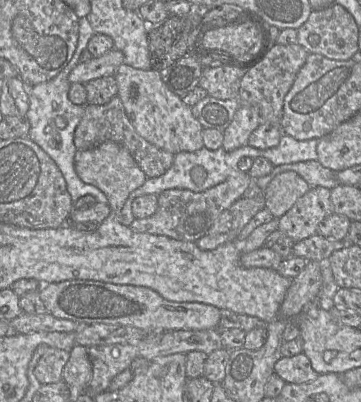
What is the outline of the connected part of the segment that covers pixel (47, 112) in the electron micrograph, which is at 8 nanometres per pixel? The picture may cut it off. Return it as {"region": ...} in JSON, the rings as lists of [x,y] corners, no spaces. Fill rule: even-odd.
{"region":[[[79,18],[78,43],[69,63],[54,78],[28,86],[29,110],[26,118],[29,120],[31,126],[28,138],[40,146],[57,164],[66,181],[67,190],[72,202],[76,202],[82,196],[92,195],[97,202],[107,204],[108,199],[106,195],[97,187],[84,183],[76,173],[74,158],[77,149],[74,144],[74,132],[84,115],[84,106],[73,104],[68,96],[70,87],[68,76],[72,69],[80,62],[80,56],[87,49],[87,45],[94,34],[95,32],[88,18]]]}

